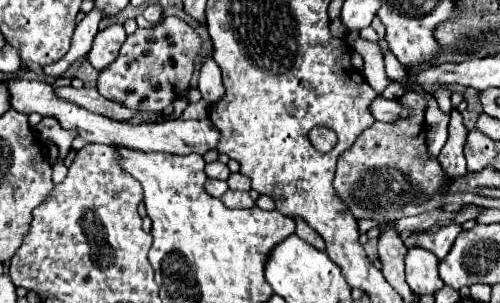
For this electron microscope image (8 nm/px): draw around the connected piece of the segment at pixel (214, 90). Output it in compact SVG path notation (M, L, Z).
M204 56L202 58L202 66L200 66L200 78L198 78L198 90L202 94L202 98L212 104L216 100L220 100L224 96L224 86L222 86L222 76L220 76L220 68L216 66L216 62L212 60L212 56Z

